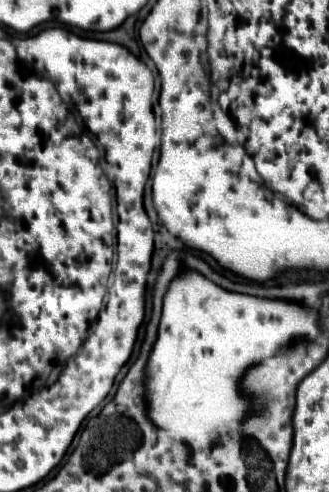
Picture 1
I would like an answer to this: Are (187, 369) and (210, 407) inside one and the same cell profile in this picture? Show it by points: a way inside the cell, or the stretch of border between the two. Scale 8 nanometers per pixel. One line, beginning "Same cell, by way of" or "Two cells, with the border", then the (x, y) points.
Same cell, by way of (199, 390)

